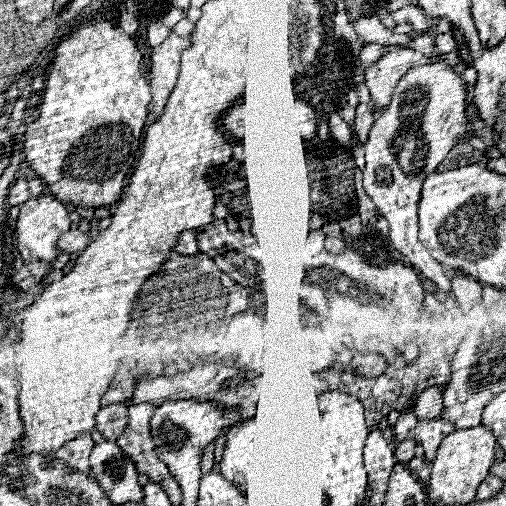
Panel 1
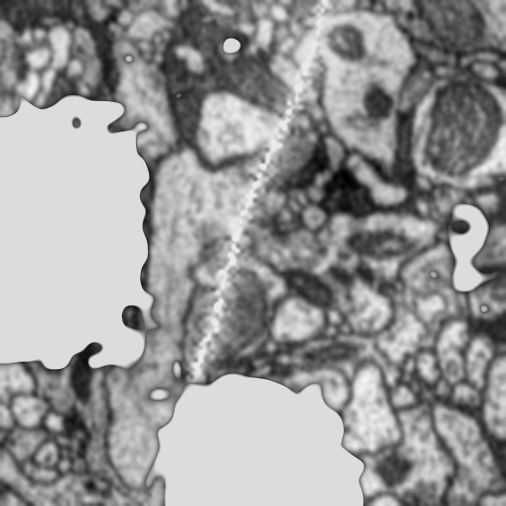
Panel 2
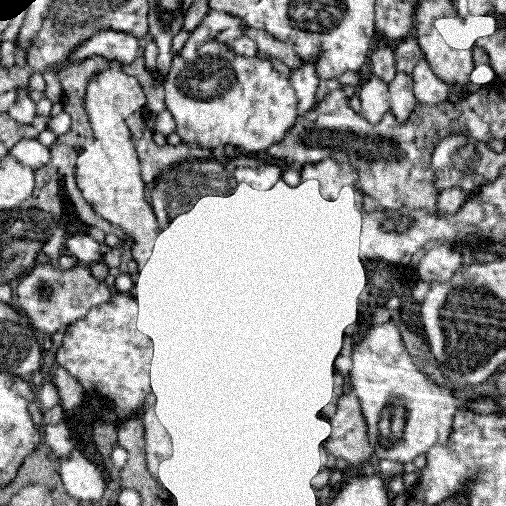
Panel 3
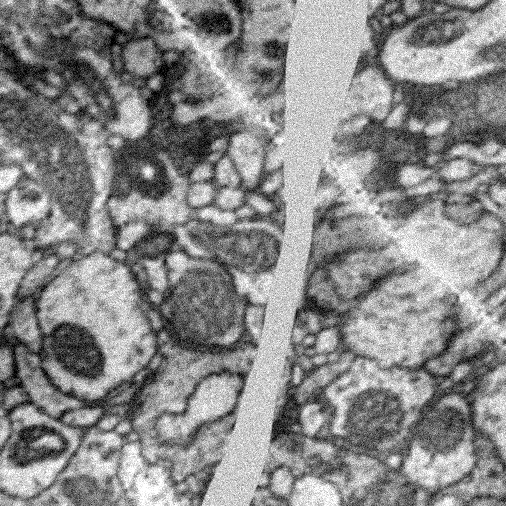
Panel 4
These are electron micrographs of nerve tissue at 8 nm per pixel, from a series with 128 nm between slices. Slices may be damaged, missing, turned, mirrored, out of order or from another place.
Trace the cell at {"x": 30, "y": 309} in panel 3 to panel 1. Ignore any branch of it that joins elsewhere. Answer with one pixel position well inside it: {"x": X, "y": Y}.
{"x": 17, "y": 195}

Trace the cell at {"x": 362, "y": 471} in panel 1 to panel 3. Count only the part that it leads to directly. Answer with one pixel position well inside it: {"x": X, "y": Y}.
{"x": 305, "y": 79}

